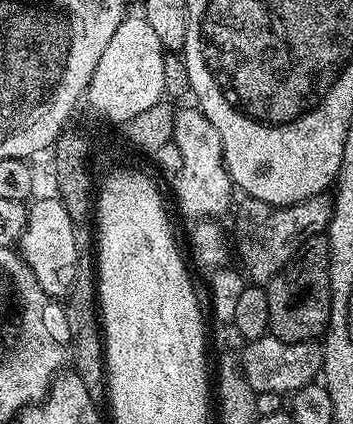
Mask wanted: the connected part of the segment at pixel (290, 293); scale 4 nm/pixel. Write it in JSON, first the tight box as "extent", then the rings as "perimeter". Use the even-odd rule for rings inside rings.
{"extent":[265,237,330,343],"perimeter":[[[310,237],[265,286],[268,295],[269,336],[284,343],[318,341],[330,324],[330,238]]]}

